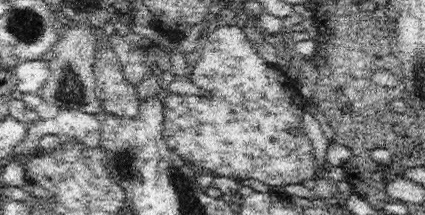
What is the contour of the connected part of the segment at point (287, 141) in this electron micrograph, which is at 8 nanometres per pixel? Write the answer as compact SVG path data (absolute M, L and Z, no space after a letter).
M229 25L207 32L201 57L189 69L189 77L208 96L169 95L164 103L163 137L166 144L198 172L243 181L254 179L269 185L301 184L316 177L311 140L301 134L304 106L307 104L293 85L292 72L284 73L259 56L243 28Z

